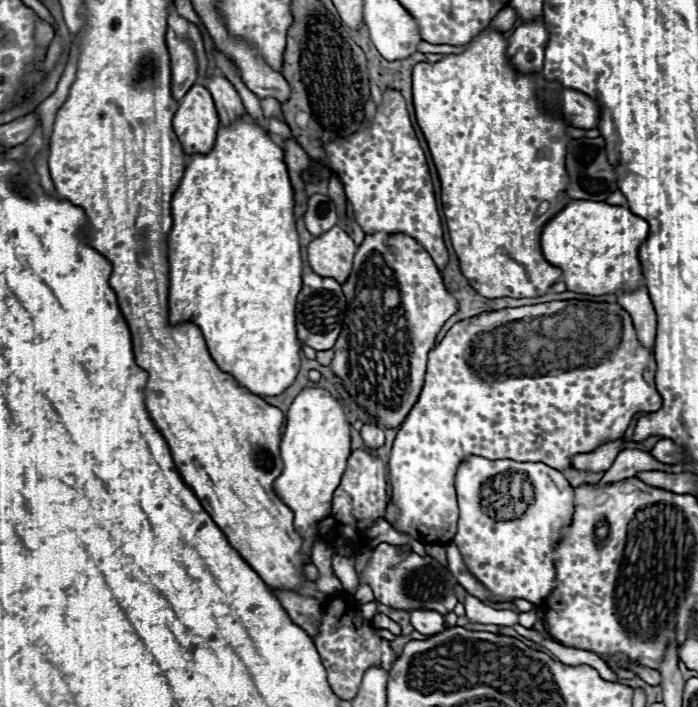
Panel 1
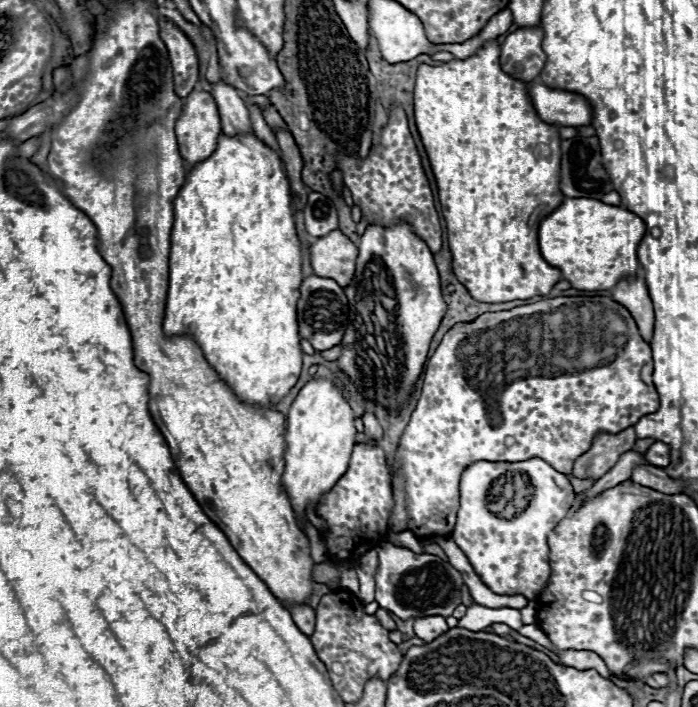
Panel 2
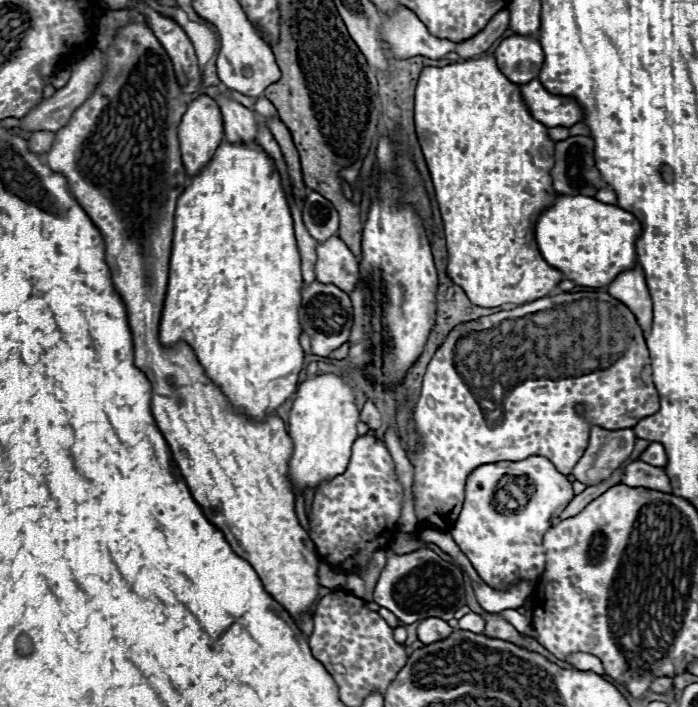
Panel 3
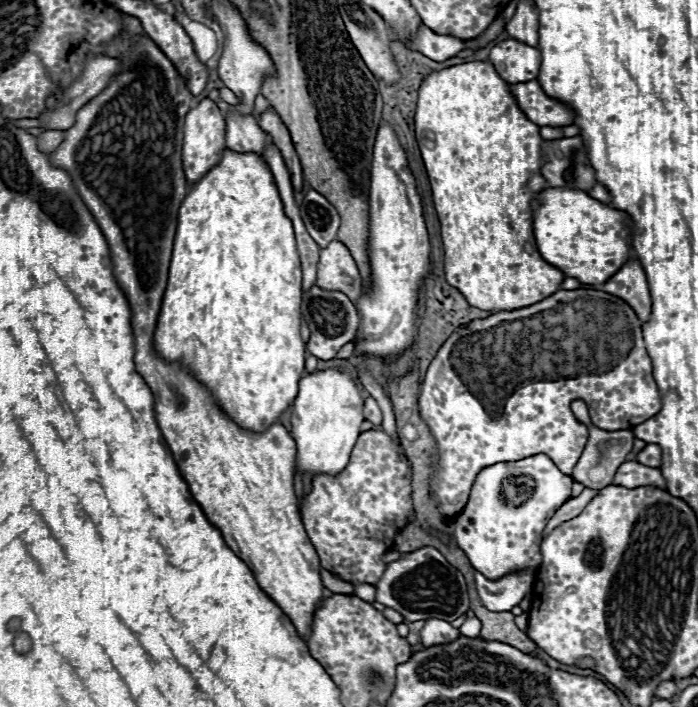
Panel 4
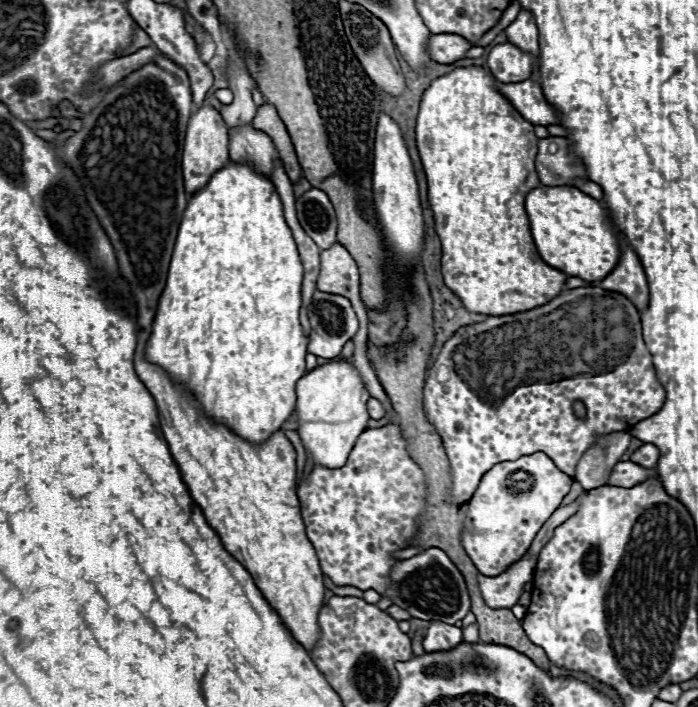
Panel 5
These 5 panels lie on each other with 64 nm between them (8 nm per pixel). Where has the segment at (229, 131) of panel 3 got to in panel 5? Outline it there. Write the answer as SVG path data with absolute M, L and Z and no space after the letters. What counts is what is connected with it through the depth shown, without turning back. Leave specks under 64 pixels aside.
M244 124L230 130L230 158L234 162L254 162L262 174L270 178L274 160L276 160L276 148L268 134L256 130L252 124Z

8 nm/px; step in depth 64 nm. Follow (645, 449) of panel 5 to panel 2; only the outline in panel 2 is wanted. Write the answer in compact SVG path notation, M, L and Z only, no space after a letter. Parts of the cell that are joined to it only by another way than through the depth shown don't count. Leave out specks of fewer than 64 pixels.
M654 442L646 452L646 460L654 466L668 466L670 464L670 446L666 442Z

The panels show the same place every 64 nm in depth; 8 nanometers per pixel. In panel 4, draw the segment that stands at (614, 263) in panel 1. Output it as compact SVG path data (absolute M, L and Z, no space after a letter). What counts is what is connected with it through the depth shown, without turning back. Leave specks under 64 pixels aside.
M548 188L542 190L534 204L534 236L538 250L544 260L548 260L554 268L564 272L568 278L576 278L582 284L604 284L610 276L614 276L630 258L630 238L632 238L632 218L622 210L606 206L586 192L580 190L564 190L564 188Z

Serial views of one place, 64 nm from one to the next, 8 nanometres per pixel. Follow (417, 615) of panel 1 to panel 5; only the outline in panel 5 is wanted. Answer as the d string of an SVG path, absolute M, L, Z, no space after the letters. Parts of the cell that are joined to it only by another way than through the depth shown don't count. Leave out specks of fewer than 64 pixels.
M430 622L422 640L426 652L448 650L448 648L458 646L460 642L462 642L462 630L444 622Z

